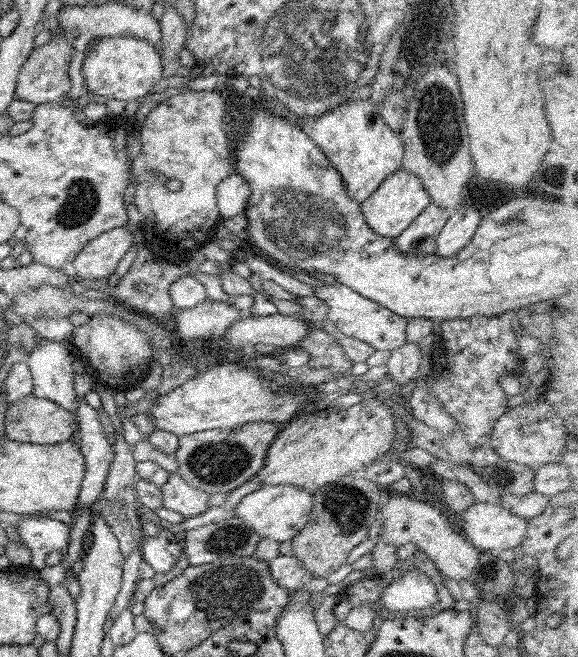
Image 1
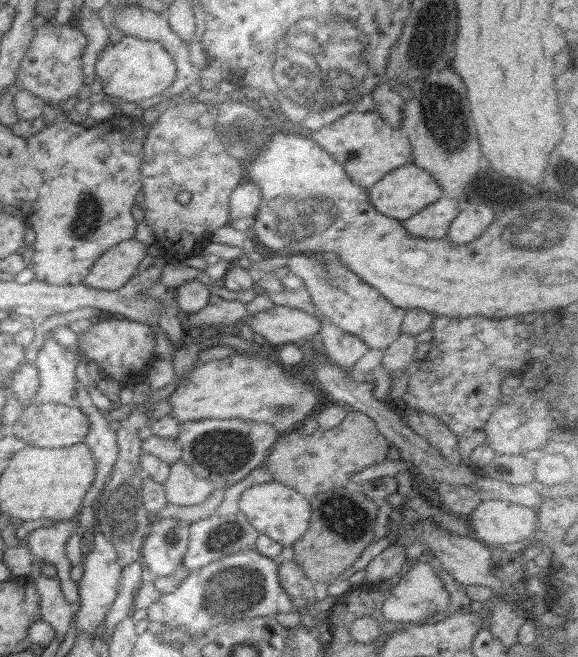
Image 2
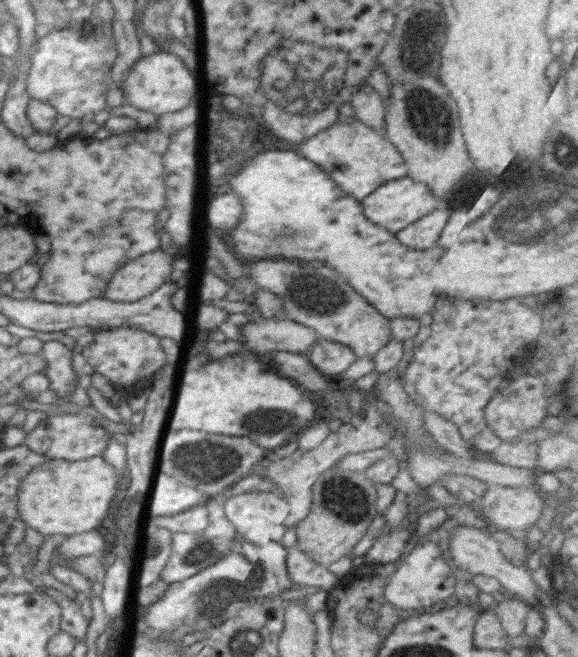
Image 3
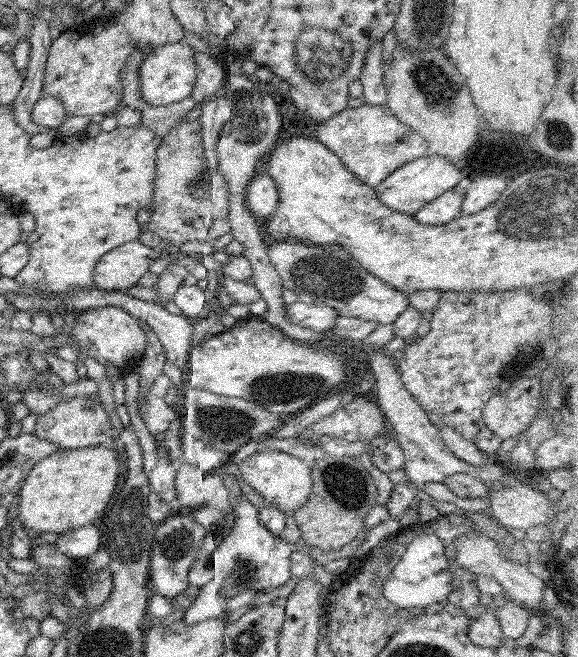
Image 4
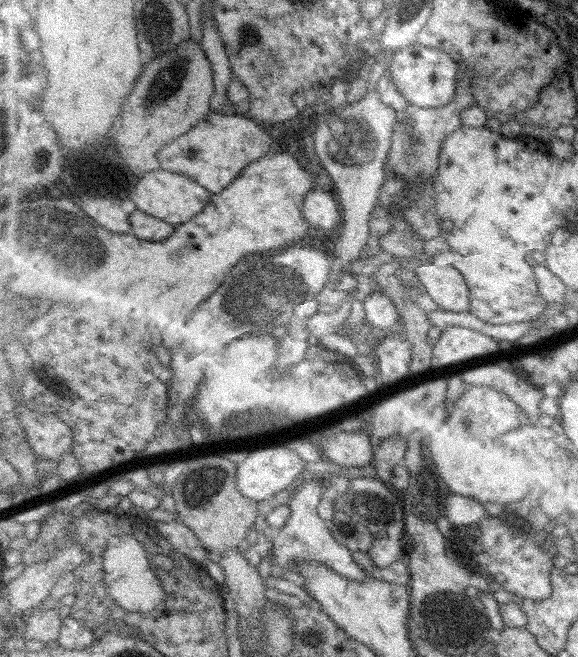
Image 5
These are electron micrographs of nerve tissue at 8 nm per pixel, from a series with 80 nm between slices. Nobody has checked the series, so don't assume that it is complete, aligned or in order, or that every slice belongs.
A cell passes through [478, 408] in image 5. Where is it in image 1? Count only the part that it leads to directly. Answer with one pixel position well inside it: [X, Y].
[38, 422]

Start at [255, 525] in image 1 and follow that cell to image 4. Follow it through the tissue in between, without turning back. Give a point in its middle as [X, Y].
[282, 480]

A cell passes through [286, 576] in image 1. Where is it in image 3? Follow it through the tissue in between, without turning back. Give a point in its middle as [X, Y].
[301, 570]

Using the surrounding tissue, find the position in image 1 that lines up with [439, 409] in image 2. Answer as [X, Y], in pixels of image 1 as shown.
[450, 404]

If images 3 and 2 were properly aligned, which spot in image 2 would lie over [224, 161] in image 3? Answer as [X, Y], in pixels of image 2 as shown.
[254, 150]

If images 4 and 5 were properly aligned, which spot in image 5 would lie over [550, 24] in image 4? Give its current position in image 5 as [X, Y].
[39, 52]

